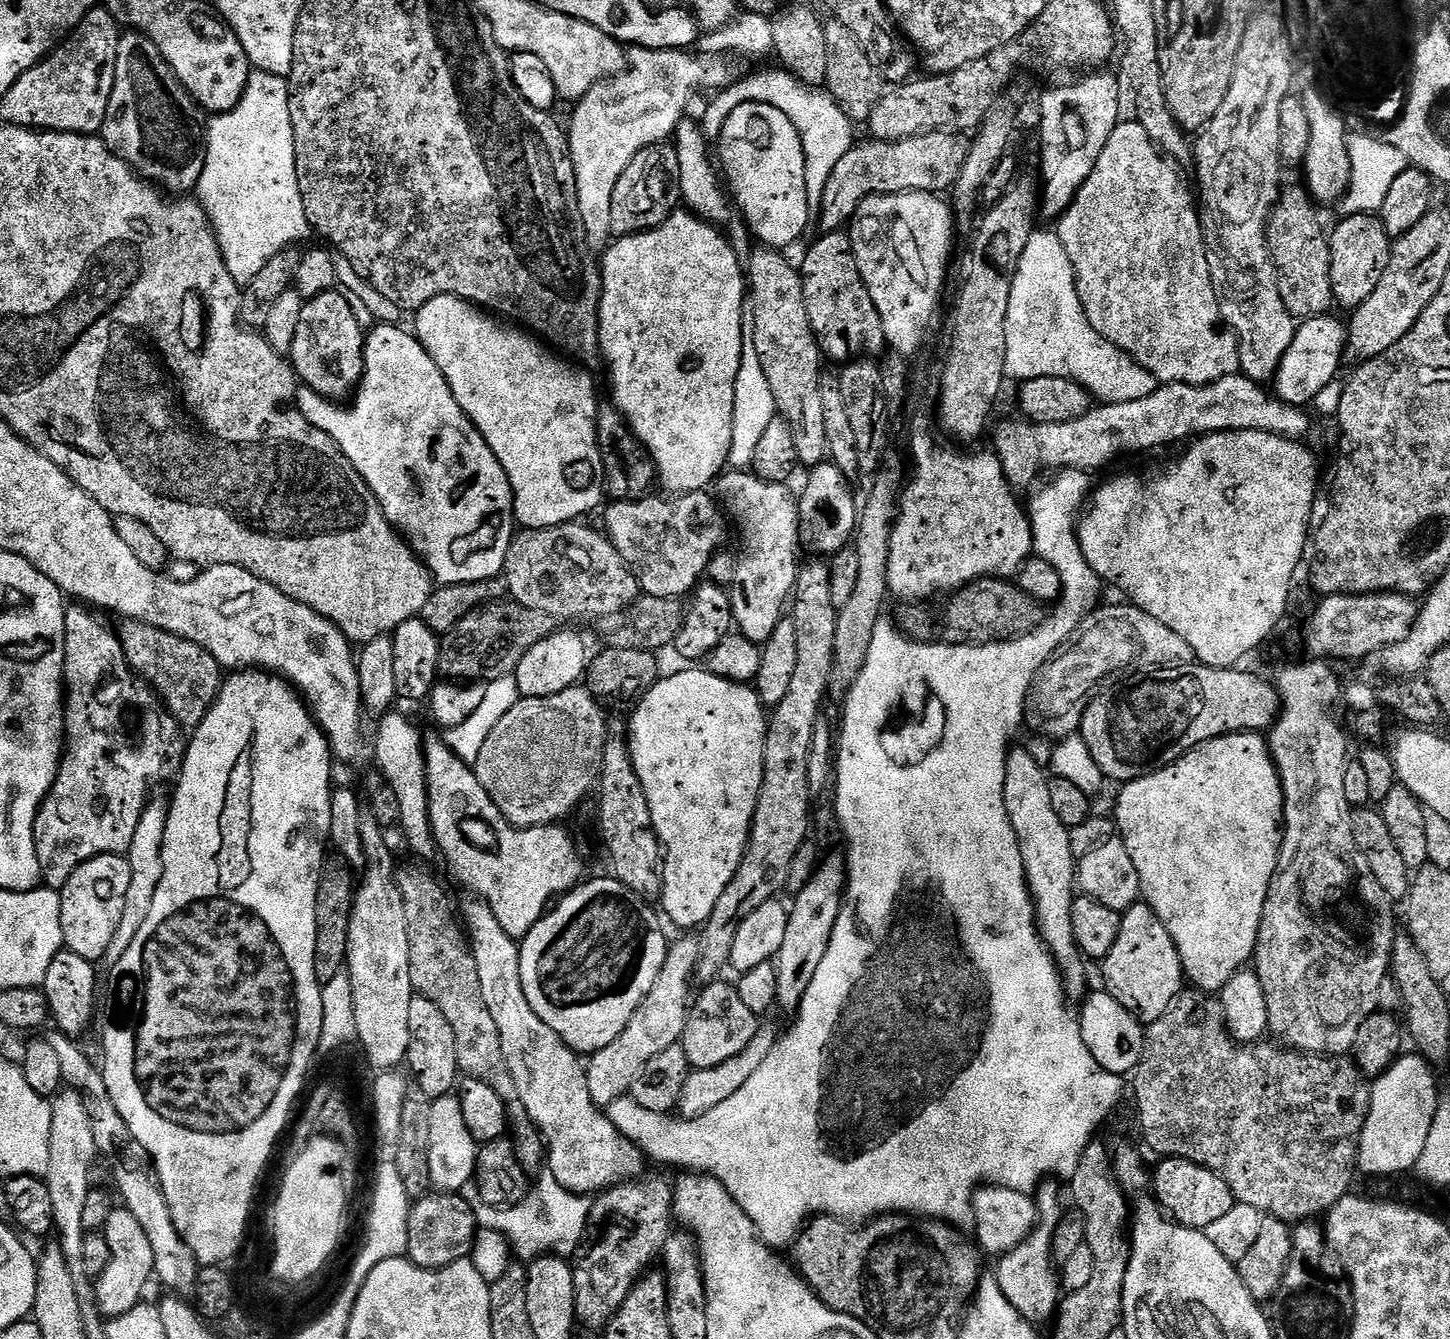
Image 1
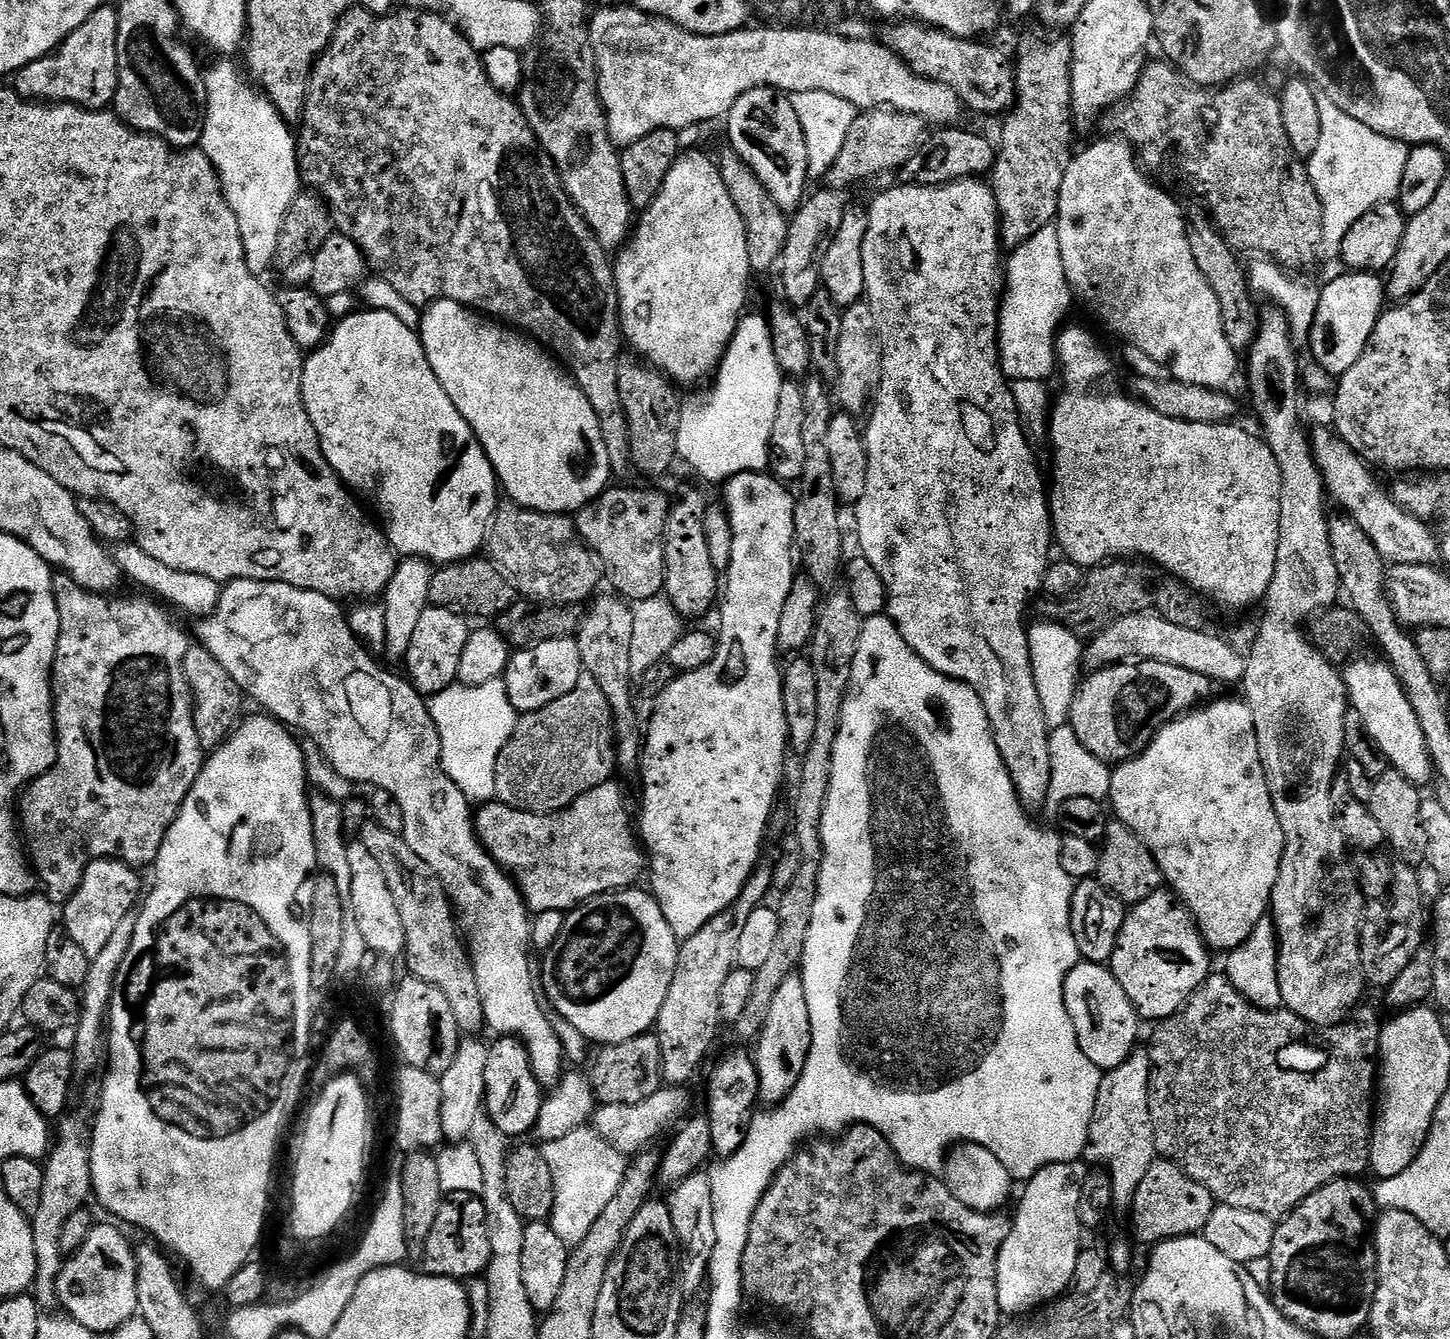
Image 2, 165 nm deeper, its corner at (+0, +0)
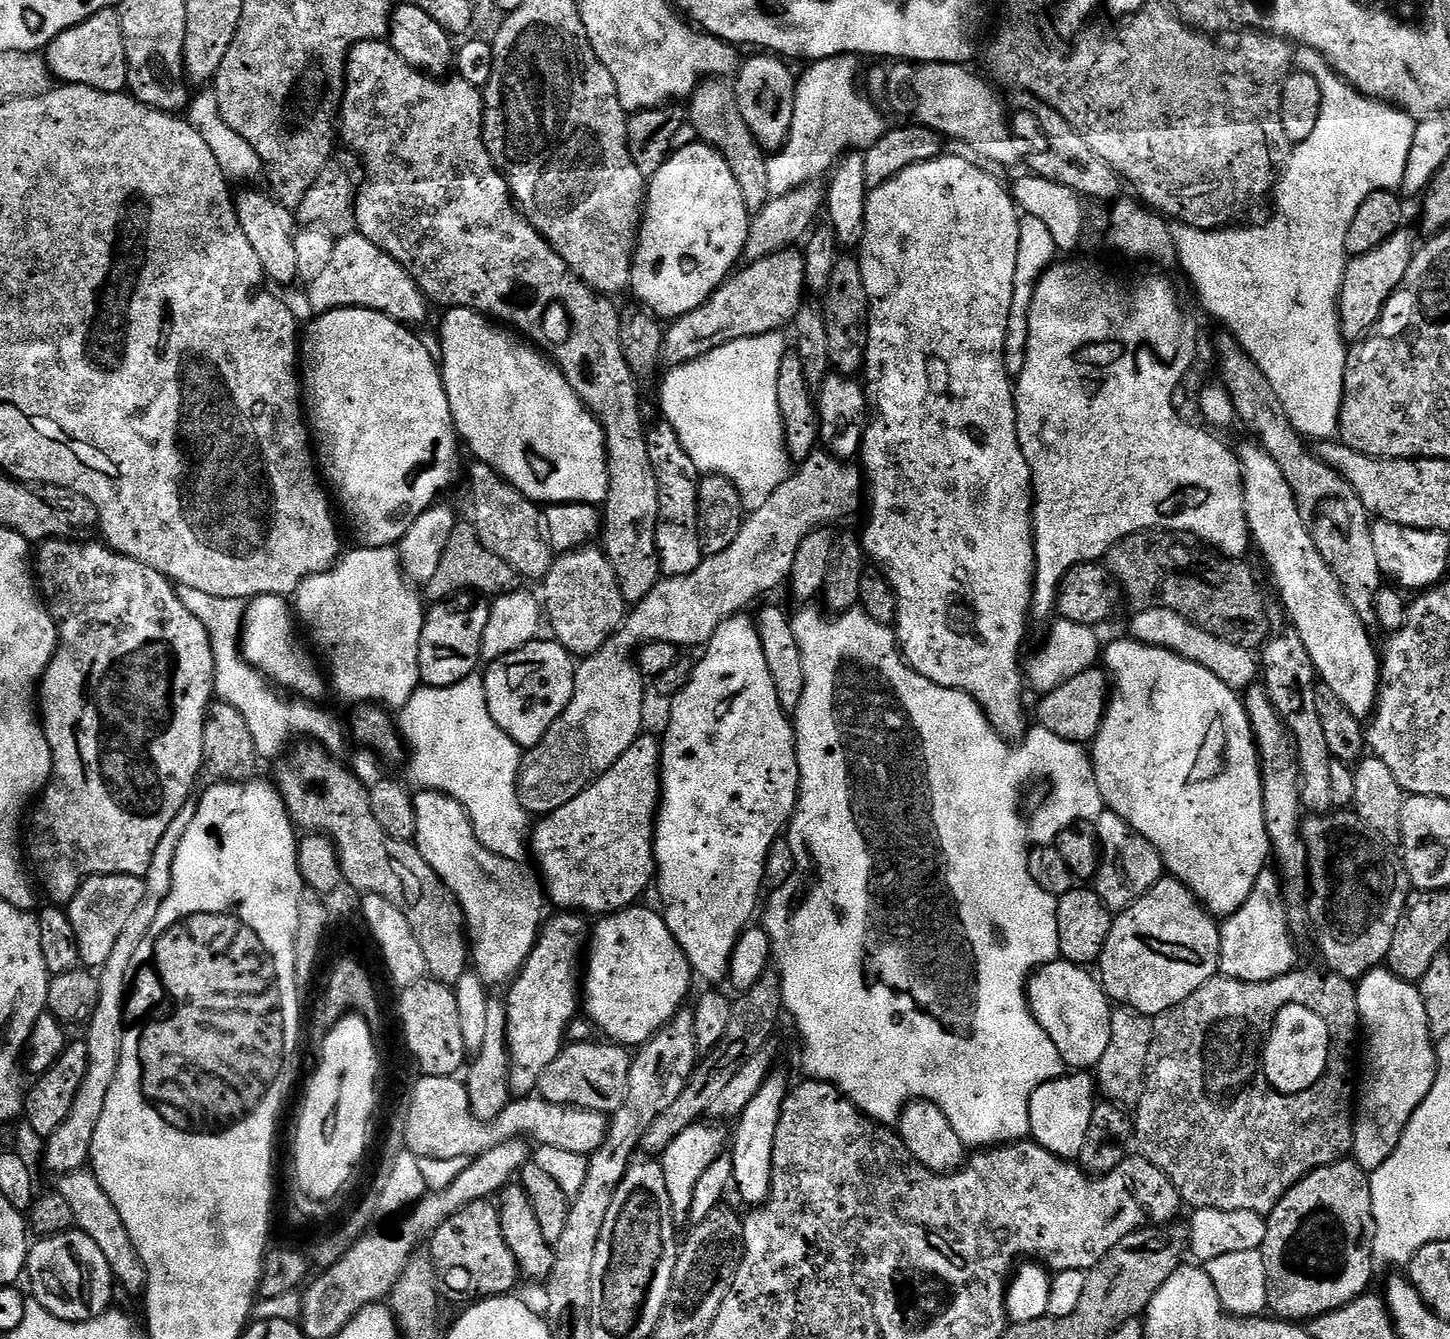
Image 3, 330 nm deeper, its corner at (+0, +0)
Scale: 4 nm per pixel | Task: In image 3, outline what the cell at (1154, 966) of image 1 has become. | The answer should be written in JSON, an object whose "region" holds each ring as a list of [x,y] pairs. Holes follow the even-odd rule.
{"region":[[[1175,878],[1160,879],[1144,896],[1141,896],[1139,900],[1136,900],[1128,908],[1123,909],[1112,921],[1112,929],[1108,935],[1104,953],[1102,953],[1098,961],[1098,969],[1100,968],[1101,972],[1099,972],[1099,975],[1102,977],[1102,983],[1109,997],[1121,1005],[1133,1008],[1134,1011],[1140,1012],[1144,1016],[1153,1018],[1160,1016],[1163,1012],[1169,1012],[1171,1008],[1177,1008],[1186,998],[1190,998],[1190,994],[1194,994],[1194,990],[1201,988],[1207,980],[1214,979],[1220,972],[1220,930],[1221,925],[1218,923],[1217,917],[1213,916],[1201,904],[1200,899],[1193,894],[1192,889],[1188,885]]]}

